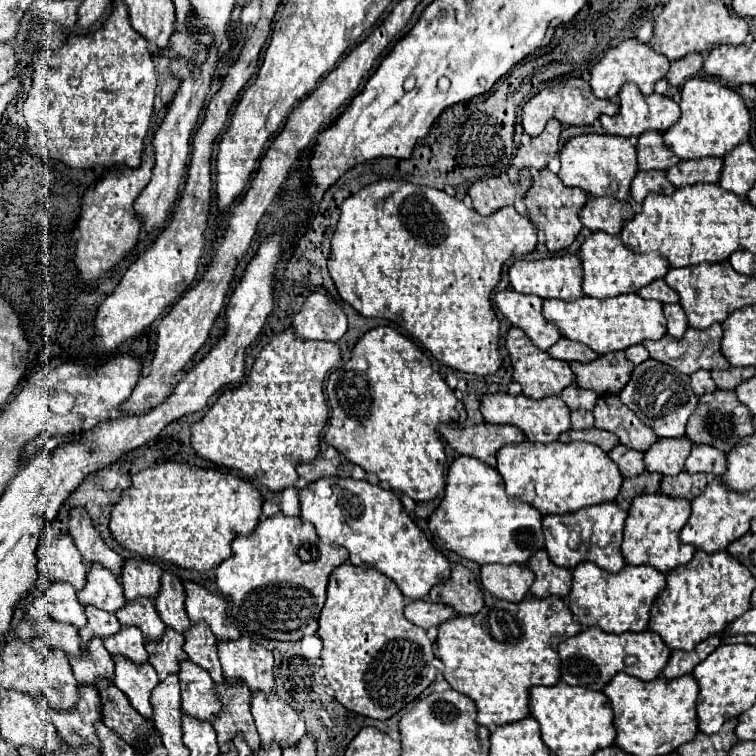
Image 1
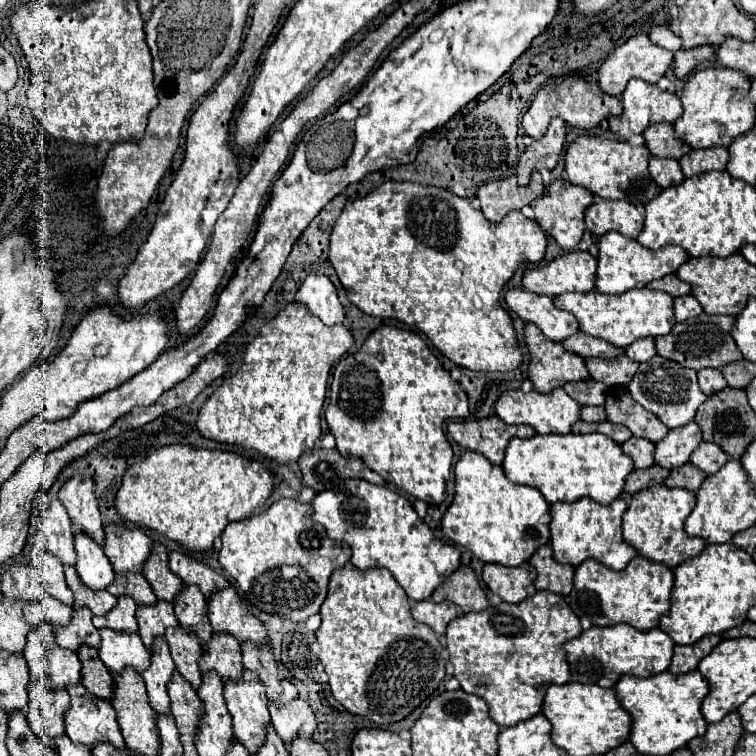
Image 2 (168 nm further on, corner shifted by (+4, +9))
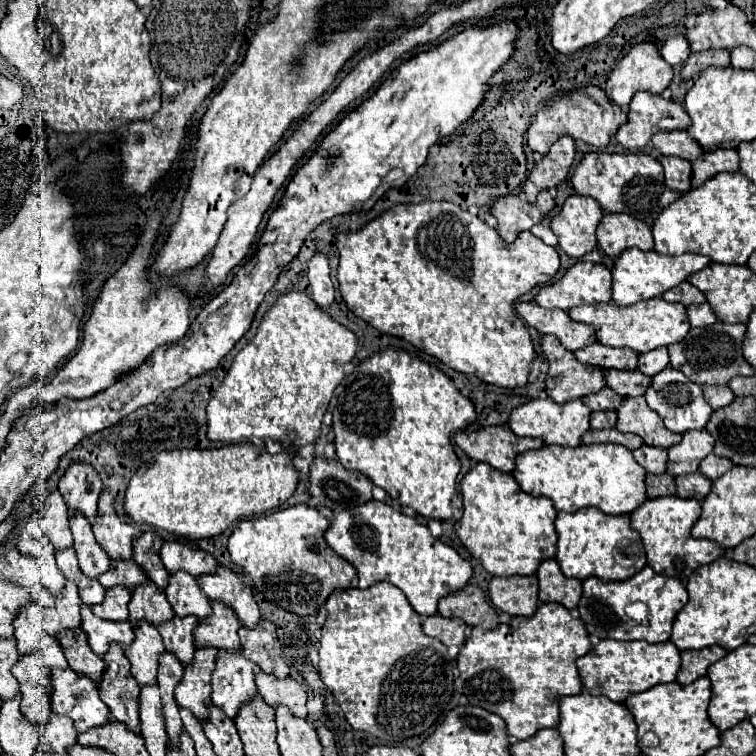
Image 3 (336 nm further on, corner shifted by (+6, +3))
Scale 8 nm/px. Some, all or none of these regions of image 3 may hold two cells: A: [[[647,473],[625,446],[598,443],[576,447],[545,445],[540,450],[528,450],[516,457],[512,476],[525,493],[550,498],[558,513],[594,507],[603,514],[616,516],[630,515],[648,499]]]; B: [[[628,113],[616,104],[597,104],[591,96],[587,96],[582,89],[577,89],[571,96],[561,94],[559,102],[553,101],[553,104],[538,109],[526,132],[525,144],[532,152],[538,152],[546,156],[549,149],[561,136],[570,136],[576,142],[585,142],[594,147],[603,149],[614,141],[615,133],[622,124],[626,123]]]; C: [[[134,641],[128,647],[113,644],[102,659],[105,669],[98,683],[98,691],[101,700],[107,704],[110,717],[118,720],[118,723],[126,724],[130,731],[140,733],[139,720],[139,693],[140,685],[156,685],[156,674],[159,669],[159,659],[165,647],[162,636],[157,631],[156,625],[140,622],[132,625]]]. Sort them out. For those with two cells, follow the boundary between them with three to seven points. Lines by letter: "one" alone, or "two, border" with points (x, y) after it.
A: one
B: one
C: two, border (124, 648), (122, 651), (129, 663), (130, 673), (139, 685)

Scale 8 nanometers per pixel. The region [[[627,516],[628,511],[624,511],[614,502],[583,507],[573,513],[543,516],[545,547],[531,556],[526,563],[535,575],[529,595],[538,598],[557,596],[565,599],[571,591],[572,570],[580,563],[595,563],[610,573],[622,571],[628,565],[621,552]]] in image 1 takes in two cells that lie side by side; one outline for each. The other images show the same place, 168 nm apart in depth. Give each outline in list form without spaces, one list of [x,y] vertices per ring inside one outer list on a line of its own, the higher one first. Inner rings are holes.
[[[614,502],[583,507],[573,513],[543,516],[544,549],[550,555],[551,561],[559,567],[573,570],[580,563],[591,562],[604,571],[619,573],[628,565],[621,552],[627,516],[628,511],[624,511]]]
[[[546,549],[537,551],[526,564],[535,575],[530,596],[538,598],[557,596],[565,599],[569,595],[572,586],[572,570],[555,565]]]

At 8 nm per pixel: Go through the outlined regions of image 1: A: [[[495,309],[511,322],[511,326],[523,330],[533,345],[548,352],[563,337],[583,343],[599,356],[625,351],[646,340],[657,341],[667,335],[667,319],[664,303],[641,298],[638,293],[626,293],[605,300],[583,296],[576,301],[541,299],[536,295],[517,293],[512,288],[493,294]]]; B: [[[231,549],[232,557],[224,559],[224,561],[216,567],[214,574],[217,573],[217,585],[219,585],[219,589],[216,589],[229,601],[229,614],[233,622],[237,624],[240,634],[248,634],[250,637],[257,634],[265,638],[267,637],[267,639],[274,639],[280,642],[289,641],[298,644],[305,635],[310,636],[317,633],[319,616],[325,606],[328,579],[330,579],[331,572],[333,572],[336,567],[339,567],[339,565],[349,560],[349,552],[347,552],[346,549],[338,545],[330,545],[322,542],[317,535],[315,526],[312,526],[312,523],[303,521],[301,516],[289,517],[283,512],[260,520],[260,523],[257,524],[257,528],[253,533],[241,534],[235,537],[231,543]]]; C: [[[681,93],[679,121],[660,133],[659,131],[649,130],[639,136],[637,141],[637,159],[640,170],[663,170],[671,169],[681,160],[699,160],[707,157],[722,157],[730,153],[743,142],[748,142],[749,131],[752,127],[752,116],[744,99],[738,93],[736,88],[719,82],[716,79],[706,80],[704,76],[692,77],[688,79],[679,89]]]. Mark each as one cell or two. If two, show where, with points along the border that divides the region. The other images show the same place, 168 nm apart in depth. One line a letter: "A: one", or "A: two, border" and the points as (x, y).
A: two, border (543, 299), (542, 314), (558, 328), (563, 336)
B: one
C: two, border (663, 134), (663, 143), (681, 159)

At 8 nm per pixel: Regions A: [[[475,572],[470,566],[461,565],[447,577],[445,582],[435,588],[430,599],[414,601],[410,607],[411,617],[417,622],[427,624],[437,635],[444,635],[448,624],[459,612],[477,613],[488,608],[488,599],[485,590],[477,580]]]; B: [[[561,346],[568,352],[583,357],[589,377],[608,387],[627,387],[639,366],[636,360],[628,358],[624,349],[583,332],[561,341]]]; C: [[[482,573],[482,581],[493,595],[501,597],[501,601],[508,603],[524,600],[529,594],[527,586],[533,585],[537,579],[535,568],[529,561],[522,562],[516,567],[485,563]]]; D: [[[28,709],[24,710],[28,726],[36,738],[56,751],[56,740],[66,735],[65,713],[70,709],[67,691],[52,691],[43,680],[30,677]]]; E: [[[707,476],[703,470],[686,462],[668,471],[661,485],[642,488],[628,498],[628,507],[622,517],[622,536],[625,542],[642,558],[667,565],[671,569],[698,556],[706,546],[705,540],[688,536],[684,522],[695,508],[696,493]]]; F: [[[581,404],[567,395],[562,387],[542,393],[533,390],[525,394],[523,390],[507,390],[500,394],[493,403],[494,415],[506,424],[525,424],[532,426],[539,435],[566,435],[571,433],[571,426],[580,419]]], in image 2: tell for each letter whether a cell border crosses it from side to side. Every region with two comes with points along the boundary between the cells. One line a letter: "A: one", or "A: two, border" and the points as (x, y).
A: two, border (429, 599), (436, 602), (448, 600), (459, 611)
B: two, border (624, 353), (610, 358), (592, 356), (585, 359)
C: one
D: one
E: two, border (663, 484), (669, 487), (682, 487), (695, 493)
F: one

